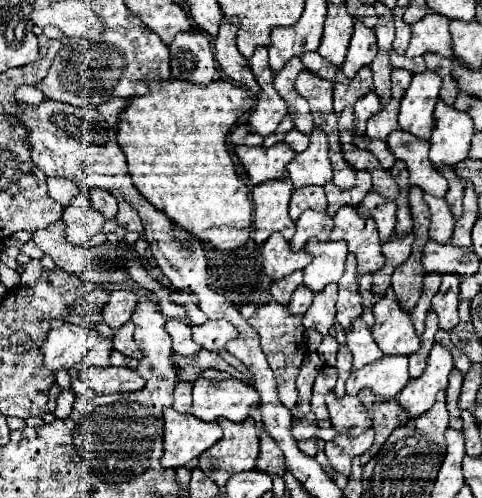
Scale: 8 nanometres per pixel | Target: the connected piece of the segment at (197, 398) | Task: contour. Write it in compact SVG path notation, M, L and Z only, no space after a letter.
M197 378L193 384L193 406L191 414L205 422L217 418L229 418L241 422L249 418L249 412L261 404L261 398L253 386L229 378L213 384L207 378Z

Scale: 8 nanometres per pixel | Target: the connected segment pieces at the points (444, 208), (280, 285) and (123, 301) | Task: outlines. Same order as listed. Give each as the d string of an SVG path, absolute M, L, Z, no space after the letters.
M425 194L423 196L429 210L431 210L431 226L429 226L429 236L431 240L437 240L441 244L449 242L451 234L453 234L453 226L455 226L455 218L451 214L451 208L447 204L445 198L435 198Z
M295 272L291 276L285 276L277 282L273 282L271 286L271 294L273 294L273 300L275 302L289 302L293 290L303 282L303 272Z
M117 290L109 294L109 302L103 306L103 320L109 328L117 330L131 320L131 314L137 308L137 296L129 290Z

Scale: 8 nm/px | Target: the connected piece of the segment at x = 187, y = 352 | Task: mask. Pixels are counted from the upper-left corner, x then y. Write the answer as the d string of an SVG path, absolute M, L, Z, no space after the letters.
M169 320L165 324L165 330L169 332L169 336L173 338L173 352L179 356L187 356L193 358L197 352L201 352L203 348L199 344L195 344L191 340L191 330L187 328L187 324L183 320Z

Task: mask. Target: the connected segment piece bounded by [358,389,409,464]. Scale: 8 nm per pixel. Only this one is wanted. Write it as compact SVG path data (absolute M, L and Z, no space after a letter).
M369 389L362 390L358 394L358 398L366 409L369 409L369 414L373 418L373 426L377 430L377 436L375 436L375 442L373 442L371 450L361 456L361 464L365 464L367 460L371 460L379 452L379 448L383 446L385 438L393 432L393 428L405 424L409 420L409 416L401 408L397 398L381 402L381 400L376 400L374 394Z

